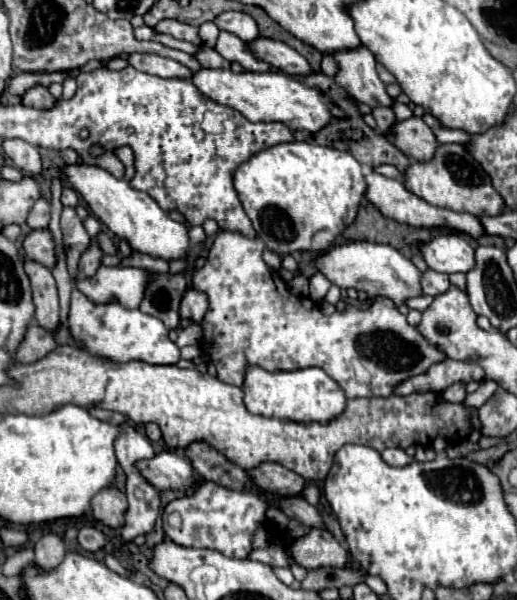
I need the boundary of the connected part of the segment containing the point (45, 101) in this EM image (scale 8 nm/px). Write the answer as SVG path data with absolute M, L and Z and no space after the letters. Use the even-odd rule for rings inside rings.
M37 83L25 91L25 95L21 97L21 103L29 105L29 107L51 107L51 103L55 103L55 99L51 97L51 93L45 85Z

